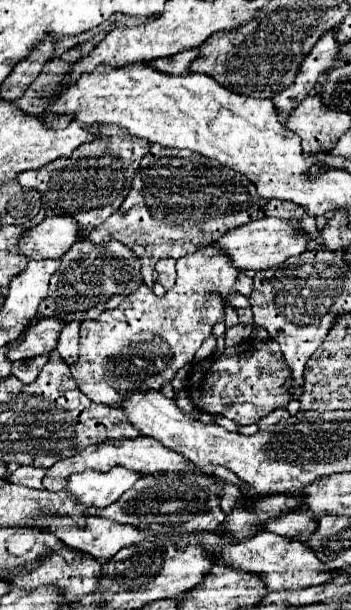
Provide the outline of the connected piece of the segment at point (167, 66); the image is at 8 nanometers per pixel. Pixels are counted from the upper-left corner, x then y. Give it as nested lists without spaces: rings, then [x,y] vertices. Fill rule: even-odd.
[[[200,48],[184,50],[180,54],[174,54],[168,58],[158,58],[156,62],[152,62],[152,66],[158,70],[164,70],[168,74],[184,74],[190,68],[190,64],[198,58],[198,54],[200,54]]]

